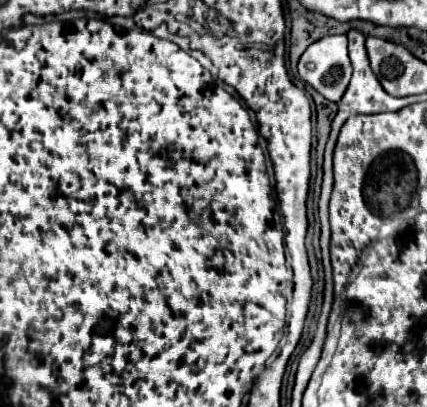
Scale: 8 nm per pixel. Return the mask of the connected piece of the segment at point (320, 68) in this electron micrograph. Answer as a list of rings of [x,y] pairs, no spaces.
[[[325,36],[313,42],[299,60],[299,74],[321,96],[339,102],[351,78],[347,36]]]

